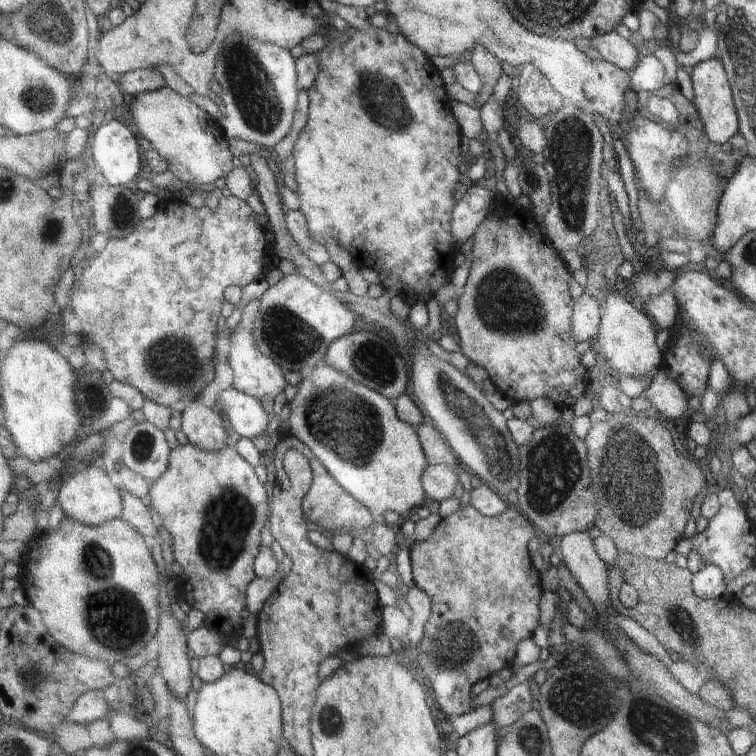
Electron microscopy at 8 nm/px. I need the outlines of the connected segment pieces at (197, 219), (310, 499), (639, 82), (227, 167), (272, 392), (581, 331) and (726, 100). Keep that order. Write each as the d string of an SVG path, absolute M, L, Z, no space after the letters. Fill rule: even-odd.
M233 195L220 199L216 210L207 206L201 209L193 208L182 199L161 197L157 206L157 213L149 219L144 219L128 238L109 239L109 243L103 251L92 254L85 267L77 273L70 300L76 314L80 316L82 324L84 324L82 336L84 336L85 342L94 342L104 349L108 359L108 369L114 378L136 387L146 398L174 409L178 409L182 402L202 398L204 390L214 382L215 344L219 326L218 318L220 318L220 316L214 316L214 312L216 312L216 308L220 308L220 304L222 304L220 300L224 300L224 290L230 284L236 284L236 286L243 288L250 282L259 280L262 274L268 248L264 242L264 232L258 228L259 224L256 224L255 216L256 214L252 212L245 200Z
M286 434L281 436L280 441L276 444L276 468L282 468L282 452L288 449L294 449L301 452L308 460L313 470L313 481L305 496L305 513L312 522L312 525L320 525L322 529L327 532L330 526L336 528L364 528L372 524L372 516L370 510L361 503L354 495L342 487L337 479L333 477L324 466L320 459L314 456L314 453L303 442L300 442L295 435ZM336 518L336 524L334 524ZM320 520L320 522L318 522Z
M643 52L639 63L631 70L631 88L636 93L640 90L658 90L666 83L664 65L657 56Z
M166 86L157 91L141 92L132 102L133 118L140 137L169 162L168 168L190 187L206 186L226 178L232 170L229 138L218 120L195 104L190 97Z
M252 298L245 304L243 308L241 320L237 328L230 336L230 352L228 354L228 364L233 370L233 388L242 391L244 394L250 394L254 398L276 398L284 392L284 388L288 384L284 377L285 371L281 366L278 366L273 359L268 358L257 347L253 341L251 333L252 320L257 318L260 312L261 302L257 298Z
M584 292L575 300L571 322L571 335L576 342L592 342L601 319L601 304Z
M719 55L710 60L698 63L692 68L691 81L693 86L693 100L698 107L698 114L701 114L702 122L705 123L706 134L713 139L715 145L728 144L728 140L738 132L738 119L734 110L734 100L730 92L729 78L726 78L724 72L724 63Z

